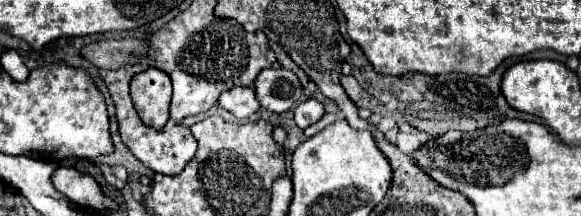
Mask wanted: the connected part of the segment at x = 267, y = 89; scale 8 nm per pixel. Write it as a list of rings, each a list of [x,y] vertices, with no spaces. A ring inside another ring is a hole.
[[[286,68],[262,70],[254,82],[254,88],[260,106],[278,114],[304,100],[304,88],[298,76]]]

